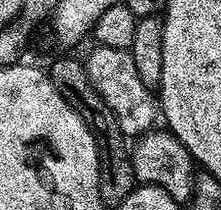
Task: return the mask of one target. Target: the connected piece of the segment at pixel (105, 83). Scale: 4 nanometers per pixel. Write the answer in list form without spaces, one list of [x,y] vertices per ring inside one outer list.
[[[100,45],[94,46],[94,48],[94,51],[89,56],[84,56],[83,59],[87,69],[87,77],[91,79],[91,85],[95,89],[95,93],[99,93],[99,97],[103,97],[107,109],[111,109],[119,129],[127,137],[140,137],[154,130],[156,123],[153,122],[159,119],[159,99],[143,81],[143,77],[139,77],[139,69],[135,69],[135,57],[132,50],[111,49]]]

